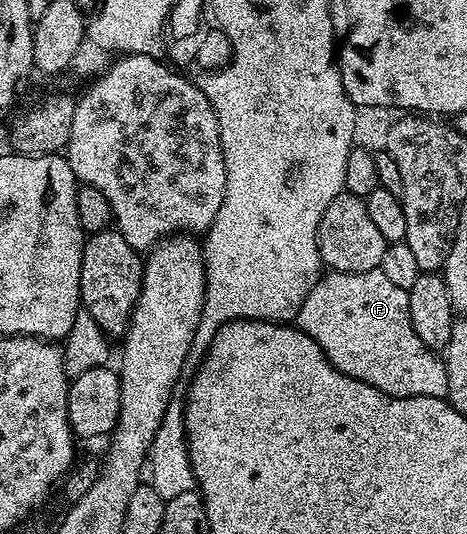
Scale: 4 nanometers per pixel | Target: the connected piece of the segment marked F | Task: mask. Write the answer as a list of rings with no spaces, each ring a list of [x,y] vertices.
[[[379,268],[370,272],[326,271],[303,298],[295,324],[319,342],[323,354],[340,372],[383,390],[383,394],[399,398],[449,395],[449,369],[444,359],[428,348],[411,326],[408,291],[395,286]]]

